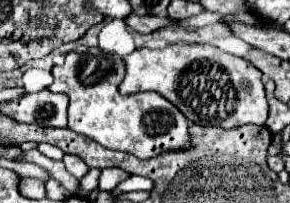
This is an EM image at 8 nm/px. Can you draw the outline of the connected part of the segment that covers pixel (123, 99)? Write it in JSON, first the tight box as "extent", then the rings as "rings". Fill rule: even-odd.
{"extent":[48,47,190,159],"rings":[[[90,47],[86,53],[68,51],[64,65],[52,67],[54,83],[48,89],[70,97],[68,129],[86,135],[108,149],[132,153],[138,159],[152,159],[168,151],[190,149],[188,119],[168,99],[154,91],[134,95],[118,93],[118,61],[118,55]]]}

